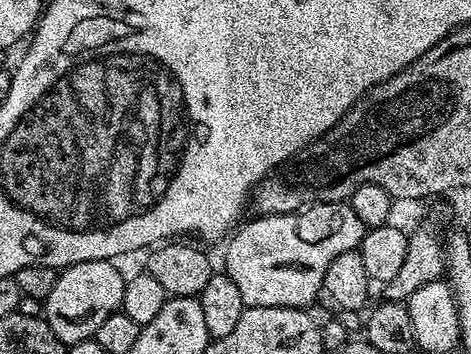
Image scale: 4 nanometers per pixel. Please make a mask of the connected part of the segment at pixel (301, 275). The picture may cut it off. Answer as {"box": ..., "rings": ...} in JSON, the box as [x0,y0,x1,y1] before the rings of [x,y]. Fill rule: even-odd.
{"box":[224,201,367,307],"rings":[[[344,201],[319,203],[298,209],[296,213],[254,218],[254,221],[246,220],[224,246],[224,272],[239,287],[246,307],[309,307],[317,296],[322,296],[331,259],[343,255],[343,251],[357,249],[367,232],[359,215]]]}

